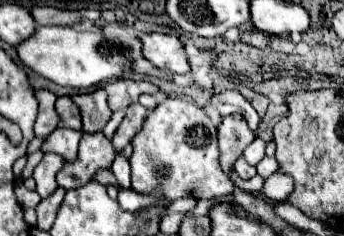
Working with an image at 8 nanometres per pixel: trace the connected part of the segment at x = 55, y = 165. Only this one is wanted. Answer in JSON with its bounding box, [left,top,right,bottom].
[34,153,64,199]

